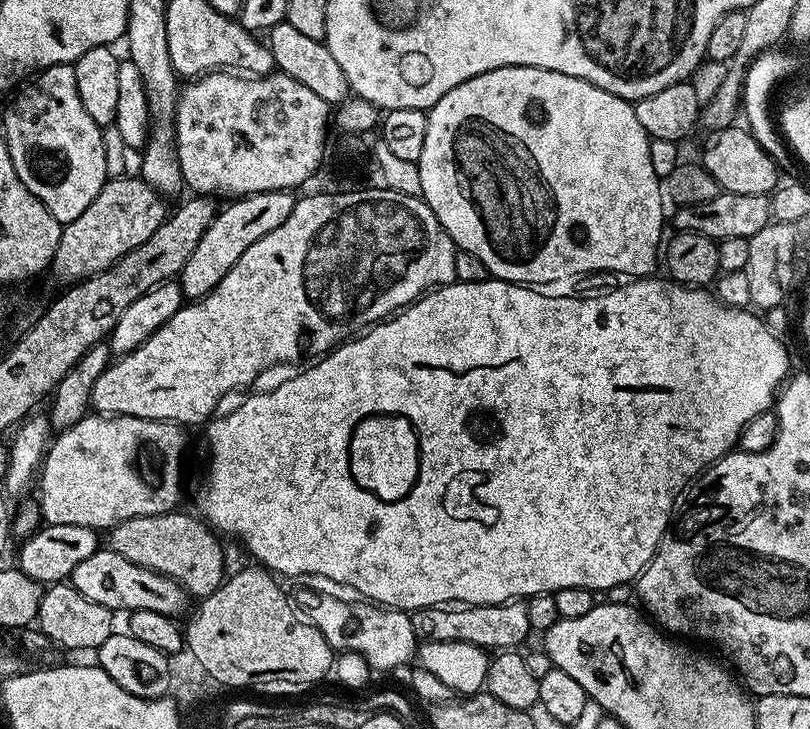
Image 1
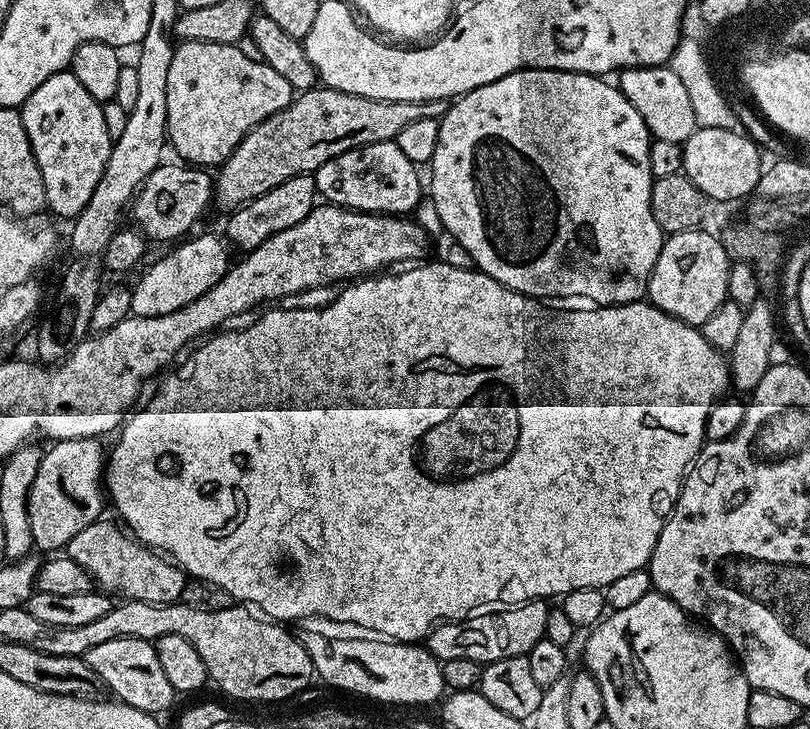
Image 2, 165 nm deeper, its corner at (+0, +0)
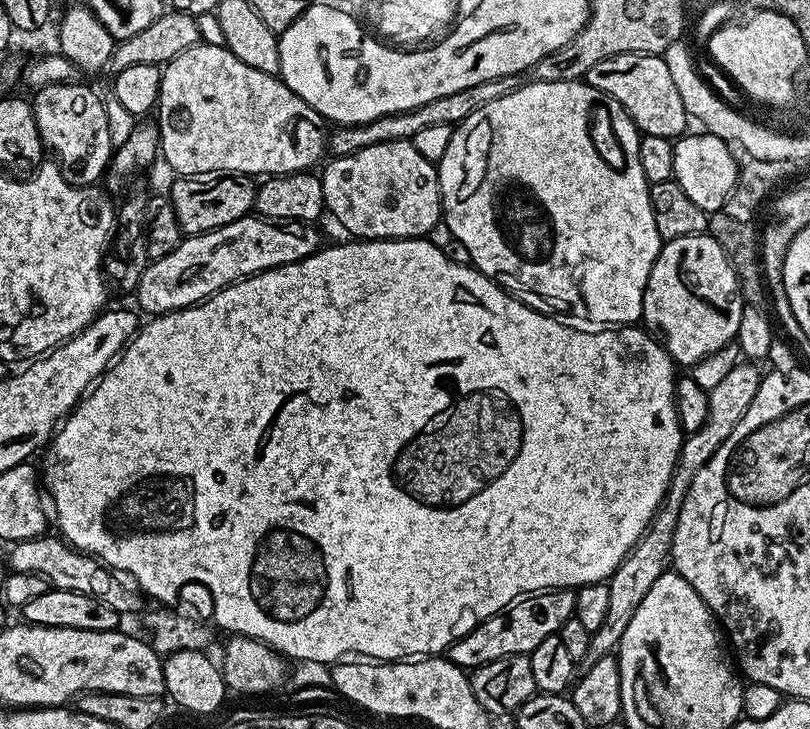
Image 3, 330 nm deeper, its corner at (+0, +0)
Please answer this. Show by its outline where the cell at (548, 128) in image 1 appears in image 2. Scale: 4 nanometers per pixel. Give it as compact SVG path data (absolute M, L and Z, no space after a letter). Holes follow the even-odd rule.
M526 68L464 93L455 102L449 103L448 112L440 121L438 150L434 150L430 165L430 198L434 206L438 206L438 218L442 218L445 233L466 246L466 250L470 250L473 265L498 281L503 288L533 298L581 296L584 300L594 300L593 303L598 306L629 304L645 299L654 262L658 262L658 254L666 239L666 233L658 226L658 222L654 222L654 214L650 210L650 190L654 179L650 170L653 137L646 122L642 122L642 114L638 114L638 110L626 102L615 83L607 84L606 81L599 76L587 76L584 72Z

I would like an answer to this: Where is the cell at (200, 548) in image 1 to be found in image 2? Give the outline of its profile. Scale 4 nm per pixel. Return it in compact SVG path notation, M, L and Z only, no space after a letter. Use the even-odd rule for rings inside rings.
M101 518L78 530L78 534L70 538L66 549L67 556L78 562L78 566L82 566L86 574L90 574L92 581L109 594L138 602L177 603L186 581L184 569L167 555L140 543L115 519L112 520Z

